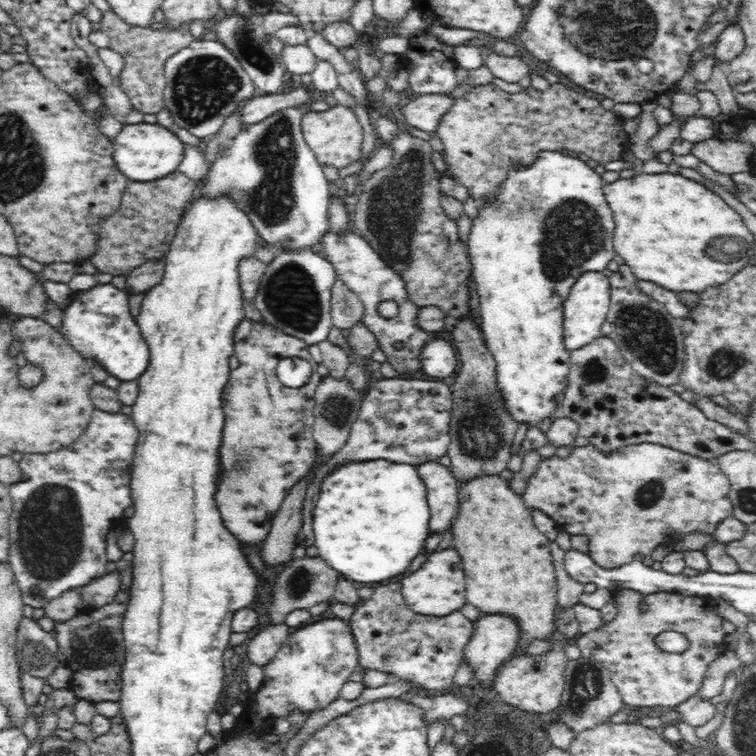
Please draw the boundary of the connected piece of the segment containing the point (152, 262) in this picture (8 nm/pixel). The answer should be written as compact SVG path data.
M149 259L146 264L132 269L125 277L125 292L129 296L134 294L145 294L157 284L160 284L163 277L162 259Z

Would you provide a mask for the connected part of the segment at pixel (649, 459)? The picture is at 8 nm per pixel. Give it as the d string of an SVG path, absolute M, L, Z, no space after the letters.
M645 442L635 445L626 445L622 449L616 451L604 452L596 448L594 445L573 447L570 454L566 458L559 458L556 455L549 459L543 459L538 466L538 470L534 475L530 476L530 480L526 484L526 492L522 494L522 499L525 505L532 510L540 510L554 519L557 525L562 524L562 528L569 534L586 534L589 536L588 553L590 559L600 566L602 569L616 569L622 566L631 564L632 562L639 561L645 566L650 567L652 563L652 550L660 544L672 544L668 542L670 536L674 538L682 538L684 534L692 532L694 530L703 530L707 533L712 533L717 524L721 522L723 518L732 515L733 503L729 499L729 478L722 472L722 469L713 460L706 460L673 448L669 446L662 446L656 443Z

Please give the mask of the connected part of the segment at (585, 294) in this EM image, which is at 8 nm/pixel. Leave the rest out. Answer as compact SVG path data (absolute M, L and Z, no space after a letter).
M586 271L573 284L563 304L564 344L568 351L582 349L582 346L603 335L602 323L606 320L611 305L611 283L602 271Z

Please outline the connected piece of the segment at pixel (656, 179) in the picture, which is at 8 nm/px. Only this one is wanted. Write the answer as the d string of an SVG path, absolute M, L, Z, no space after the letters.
M678 173L648 174L604 184L602 190L609 208L616 218L614 248L632 268L640 280L650 280L656 285L678 292L702 292L726 284L734 274L748 265L747 257L754 244L754 235L742 216L719 195L696 180Z

